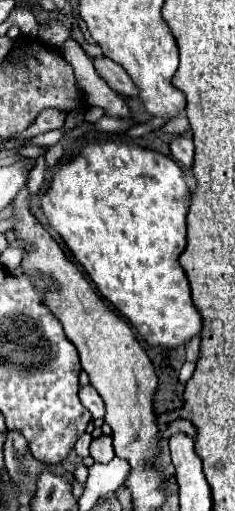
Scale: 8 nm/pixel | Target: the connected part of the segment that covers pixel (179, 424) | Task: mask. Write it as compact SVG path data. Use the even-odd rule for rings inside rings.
M177 419L171 422L165 431L160 432L159 438L169 438L175 432L183 432L193 439L196 437L196 428L189 420Z

